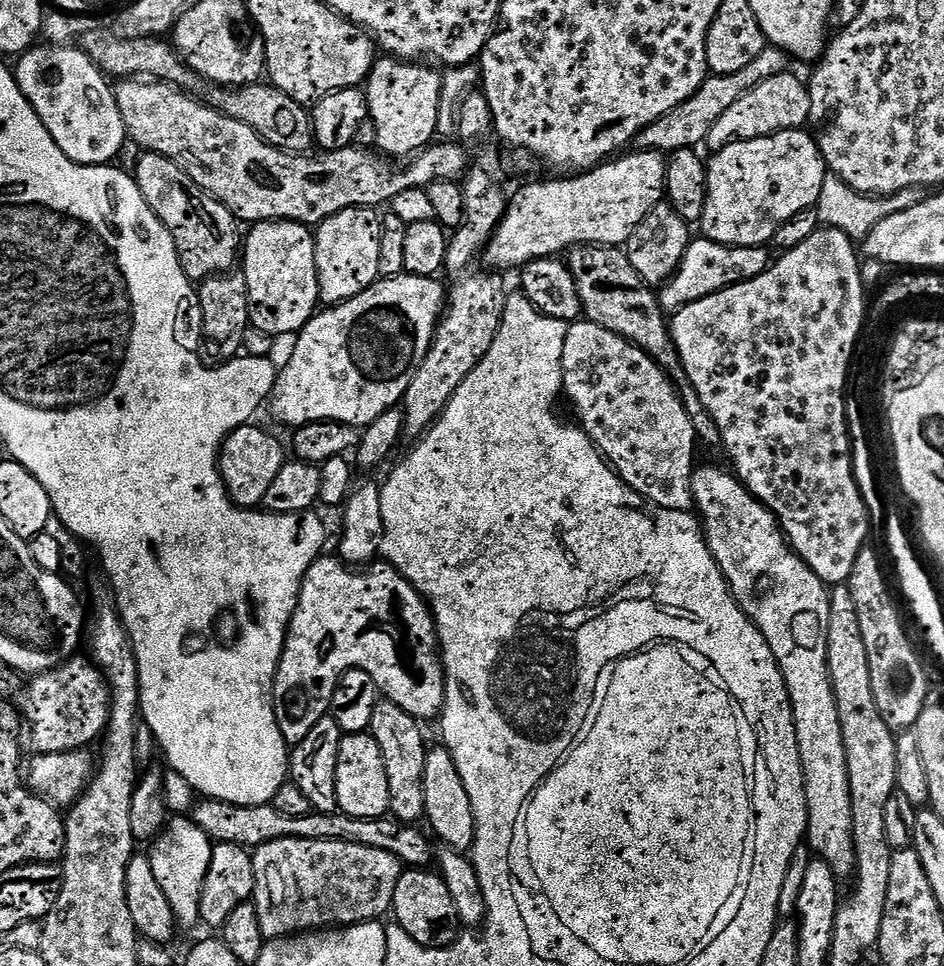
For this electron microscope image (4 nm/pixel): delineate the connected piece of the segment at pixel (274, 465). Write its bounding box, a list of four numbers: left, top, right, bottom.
[220,422,286,510]

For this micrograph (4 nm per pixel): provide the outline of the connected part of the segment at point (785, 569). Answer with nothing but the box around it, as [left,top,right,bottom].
[692,467,856,877]

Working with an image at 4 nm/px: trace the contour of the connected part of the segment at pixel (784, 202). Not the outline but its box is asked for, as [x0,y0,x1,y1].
[698,130,826,246]

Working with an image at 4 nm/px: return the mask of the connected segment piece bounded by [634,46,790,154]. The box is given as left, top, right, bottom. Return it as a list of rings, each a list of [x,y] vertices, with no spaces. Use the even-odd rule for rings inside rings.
[[[768,46],[762,54],[758,54],[758,58],[754,58],[754,62],[750,62],[750,66],[738,70],[738,74],[709,75],[704,85],[689,100],[682,102],[682,106],[670,110],[670,114],[646,126],[646,130],[642,130],[636,137],[635,147],[645,152],[661,154],[671,154],[683,148],[699,149],[707,141],[714,122],[718,122],[718,118],[722,118],[722,114],[726,114],[726,110],[730,110],[730,106],[734,106],[734,102],[738,102],[738,98],[742,98],[744,92],[754,90],[754,86],[766,82],[766,78],[774,78],[778,74],[789,71],[789,68],[788,53],[781,48]]]

